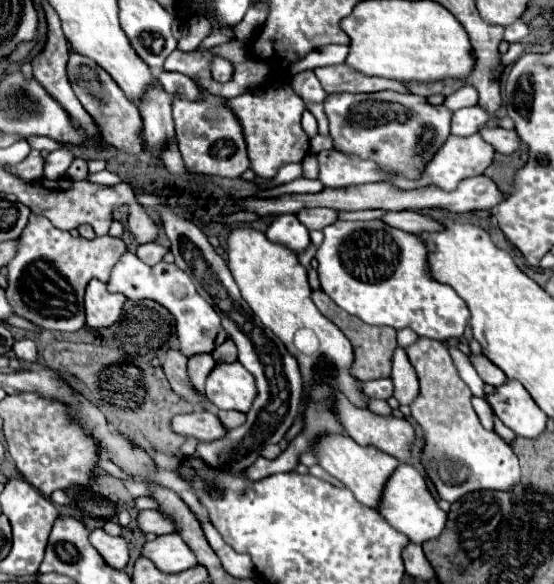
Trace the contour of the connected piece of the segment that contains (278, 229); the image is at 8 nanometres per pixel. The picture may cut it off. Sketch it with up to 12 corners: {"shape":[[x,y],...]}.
{"shape":[[280,214],[266,236],[294,250],[310,246],[308,230],[294,214]]}

